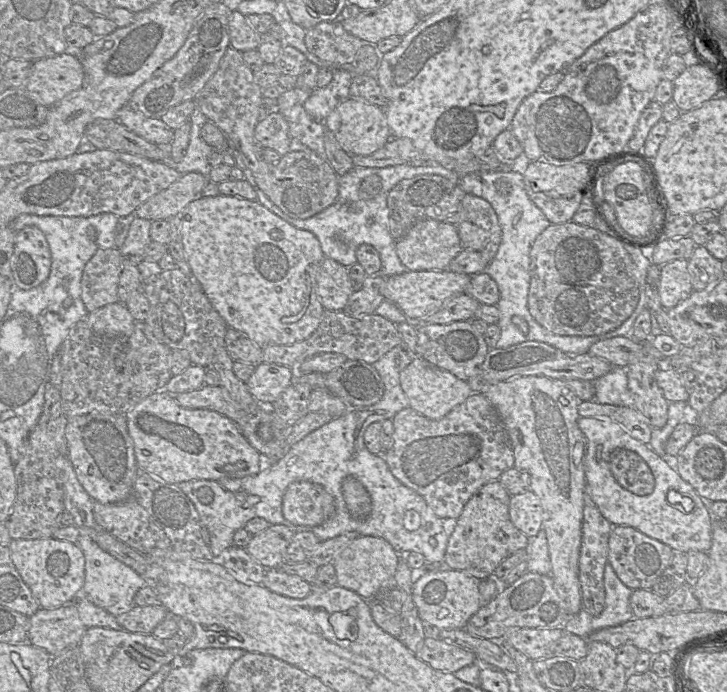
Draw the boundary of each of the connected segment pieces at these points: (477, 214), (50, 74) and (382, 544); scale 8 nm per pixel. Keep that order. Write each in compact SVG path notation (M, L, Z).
M466 194L462 200L461 221L457 227L463 250L474 250L489 263L501 243L502 230L491 204L483 198Z
M64 52L34 61L24 87L50 108L78 90L83 82L84 69L79 58Z
M359 535L332 561L336 571L337 585L352 590L369 601L380 589L393 582L400 558L385 539Z

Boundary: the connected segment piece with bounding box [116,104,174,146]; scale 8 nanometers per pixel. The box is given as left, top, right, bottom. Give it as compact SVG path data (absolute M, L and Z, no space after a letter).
M127 104L118 111L116 118L130 131L158 146L170 146L174 138L174 131L160 118L147 117Z

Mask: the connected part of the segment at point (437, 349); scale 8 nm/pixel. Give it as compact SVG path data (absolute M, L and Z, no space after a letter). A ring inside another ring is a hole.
M455 321L449 324L427 324L417 328L416 354L432 365L448 371L457 378L468 381L478 372L488 351L484 334L475 329L471 321Z

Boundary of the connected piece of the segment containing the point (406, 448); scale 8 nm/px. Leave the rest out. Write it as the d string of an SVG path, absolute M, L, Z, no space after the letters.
M472 393L465 402L439 420L429 419L408 406L399 411L392 421L394 443L382 457L392 474L405 486L420 494L440 519L458 519L475 493L484 485L498 480L504 471L514 467L514 454L505 426L497 410L483 393Z

